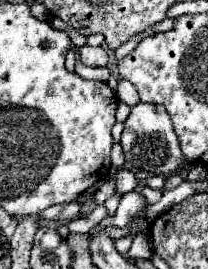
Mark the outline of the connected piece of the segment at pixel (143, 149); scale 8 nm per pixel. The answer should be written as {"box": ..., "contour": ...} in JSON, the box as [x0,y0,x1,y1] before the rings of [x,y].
{"box":[120,102,186,176],"contour":[[[138,102],[136,106],[132,106],[130,108],[130,116],[124,122],[124,132],[122,132],[120,144],[122,144],[124,154],[126,154],[124,168],[126,170],[132,170],[132,172],[146,170],[150,174],[168,176],[176,168],[180,168],[180,166],[186,164],[186,160],[182,158],[180,144],[178,144],[178,138],[174,134],[170,116],[164,110],[164,106],[160,106],[160,104]]]}

